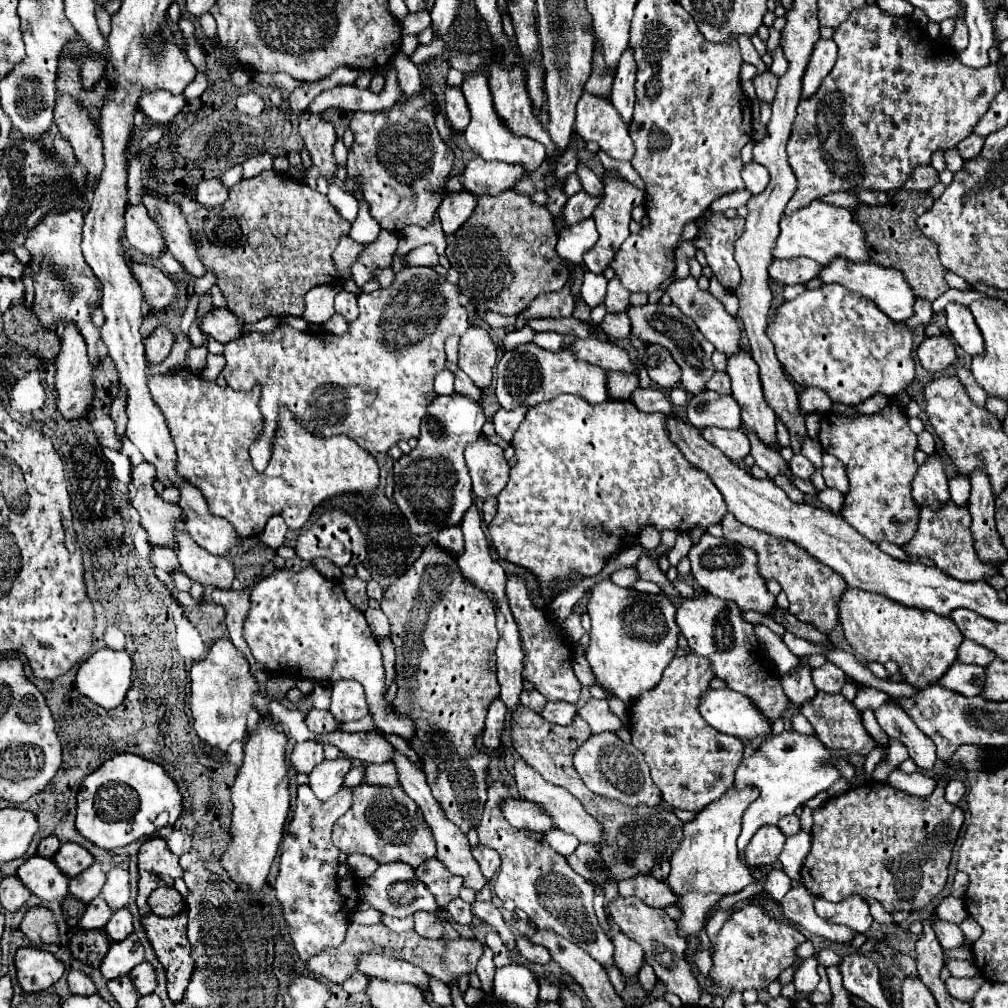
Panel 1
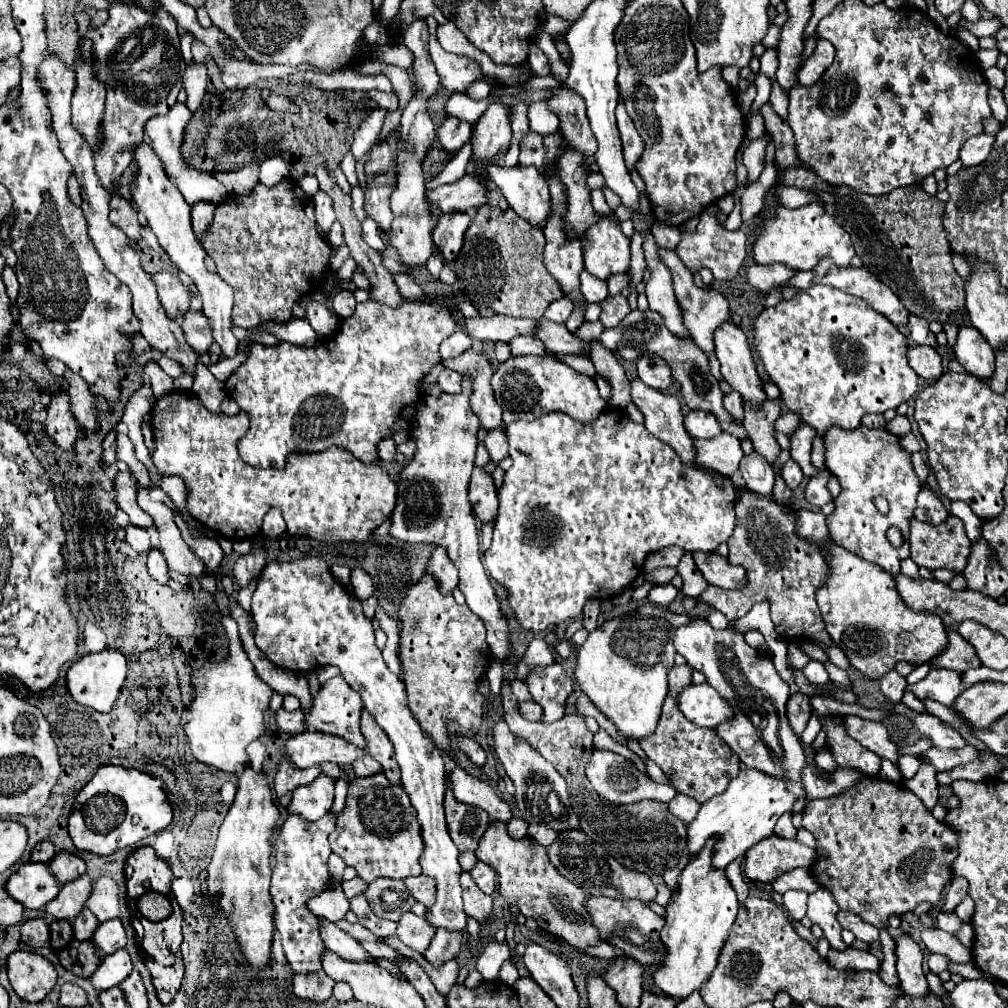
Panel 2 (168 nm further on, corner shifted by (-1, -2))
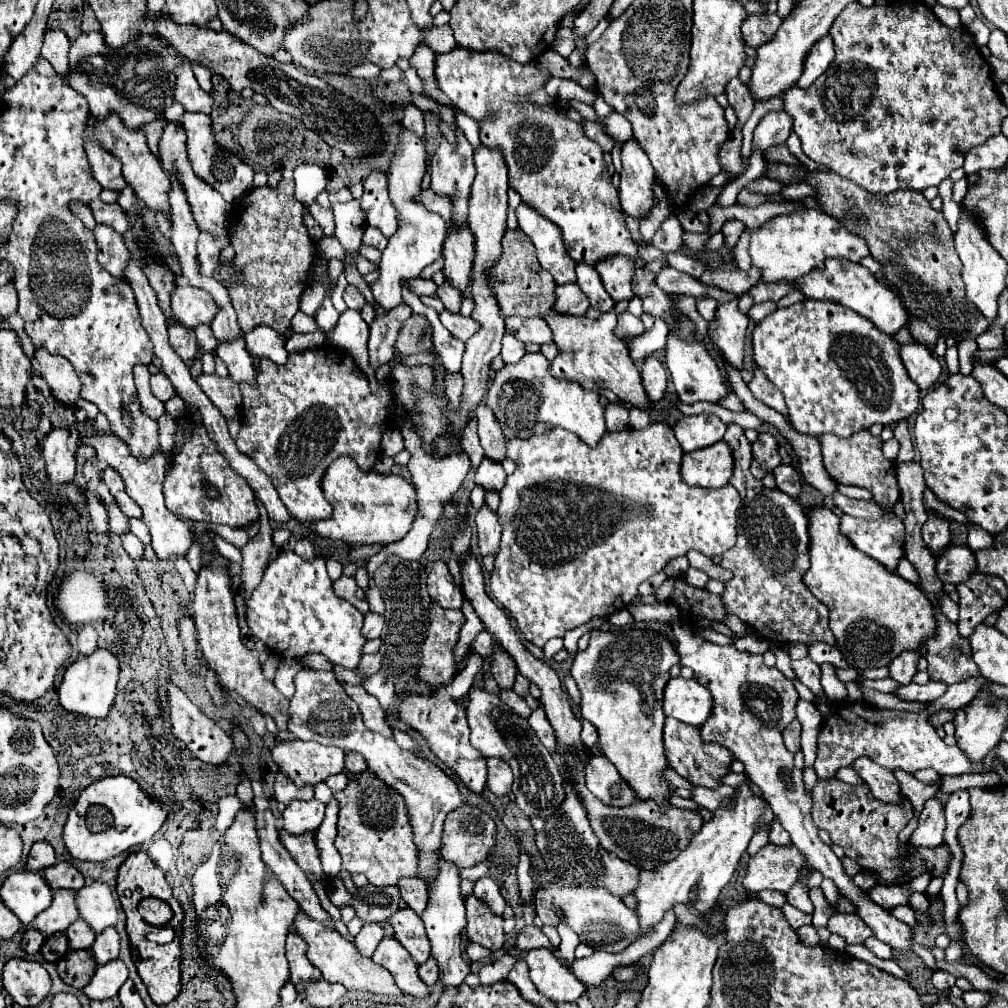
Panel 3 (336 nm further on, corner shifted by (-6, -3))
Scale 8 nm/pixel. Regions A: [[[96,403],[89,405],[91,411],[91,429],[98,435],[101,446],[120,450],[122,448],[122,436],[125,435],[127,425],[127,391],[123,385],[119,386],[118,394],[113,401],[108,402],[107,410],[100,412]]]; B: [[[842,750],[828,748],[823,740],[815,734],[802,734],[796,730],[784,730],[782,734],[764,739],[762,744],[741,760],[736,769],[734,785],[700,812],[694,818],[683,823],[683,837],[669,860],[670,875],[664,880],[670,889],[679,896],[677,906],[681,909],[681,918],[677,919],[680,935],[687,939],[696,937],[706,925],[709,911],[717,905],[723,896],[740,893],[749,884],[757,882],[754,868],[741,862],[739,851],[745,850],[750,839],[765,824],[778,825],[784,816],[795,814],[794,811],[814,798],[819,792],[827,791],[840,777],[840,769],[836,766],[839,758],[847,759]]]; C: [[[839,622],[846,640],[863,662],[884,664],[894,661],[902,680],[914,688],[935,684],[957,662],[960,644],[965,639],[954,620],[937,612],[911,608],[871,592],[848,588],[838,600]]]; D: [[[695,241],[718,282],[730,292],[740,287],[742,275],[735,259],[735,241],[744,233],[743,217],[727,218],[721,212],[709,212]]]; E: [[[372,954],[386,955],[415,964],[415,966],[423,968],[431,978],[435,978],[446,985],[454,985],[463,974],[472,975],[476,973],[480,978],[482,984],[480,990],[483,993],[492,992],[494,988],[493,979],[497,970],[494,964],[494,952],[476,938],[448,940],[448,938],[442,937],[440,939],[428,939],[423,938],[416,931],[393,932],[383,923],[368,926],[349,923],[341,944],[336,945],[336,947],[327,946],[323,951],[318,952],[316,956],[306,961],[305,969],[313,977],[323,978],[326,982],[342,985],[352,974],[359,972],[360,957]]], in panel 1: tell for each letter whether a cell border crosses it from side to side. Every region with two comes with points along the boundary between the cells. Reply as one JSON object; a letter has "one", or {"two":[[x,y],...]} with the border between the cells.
{"A":{"two":[[107,409],[109,417],[116,426],[115,431],[121,437]]},"B":{"two":[[734,785],[739,788],[752,785],[758,791],[742,814],[736,838],[739,850]]},"C":"one","D":"one","E":{"two":[[484,944],[483,952],[475,964],[475,972]]}}

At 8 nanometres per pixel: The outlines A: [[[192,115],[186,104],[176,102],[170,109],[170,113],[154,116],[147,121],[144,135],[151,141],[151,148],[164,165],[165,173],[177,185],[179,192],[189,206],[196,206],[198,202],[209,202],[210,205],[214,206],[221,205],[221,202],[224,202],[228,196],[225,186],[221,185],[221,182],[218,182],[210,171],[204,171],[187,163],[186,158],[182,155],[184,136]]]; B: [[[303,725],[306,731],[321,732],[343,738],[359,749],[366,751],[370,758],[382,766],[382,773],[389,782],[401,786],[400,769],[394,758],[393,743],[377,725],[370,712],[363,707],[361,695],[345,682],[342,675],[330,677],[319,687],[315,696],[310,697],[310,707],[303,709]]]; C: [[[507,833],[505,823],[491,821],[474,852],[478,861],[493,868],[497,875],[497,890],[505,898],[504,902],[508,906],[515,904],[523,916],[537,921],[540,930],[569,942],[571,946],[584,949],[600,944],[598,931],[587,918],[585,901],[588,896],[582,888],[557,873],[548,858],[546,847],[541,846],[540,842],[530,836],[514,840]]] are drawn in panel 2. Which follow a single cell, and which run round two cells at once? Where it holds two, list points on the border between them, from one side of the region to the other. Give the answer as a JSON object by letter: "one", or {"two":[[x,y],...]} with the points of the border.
{"A":"one","B":{"two":[[363,708],[360,711],[359,728],[366,741],[366,750]]},"C":"one"}

